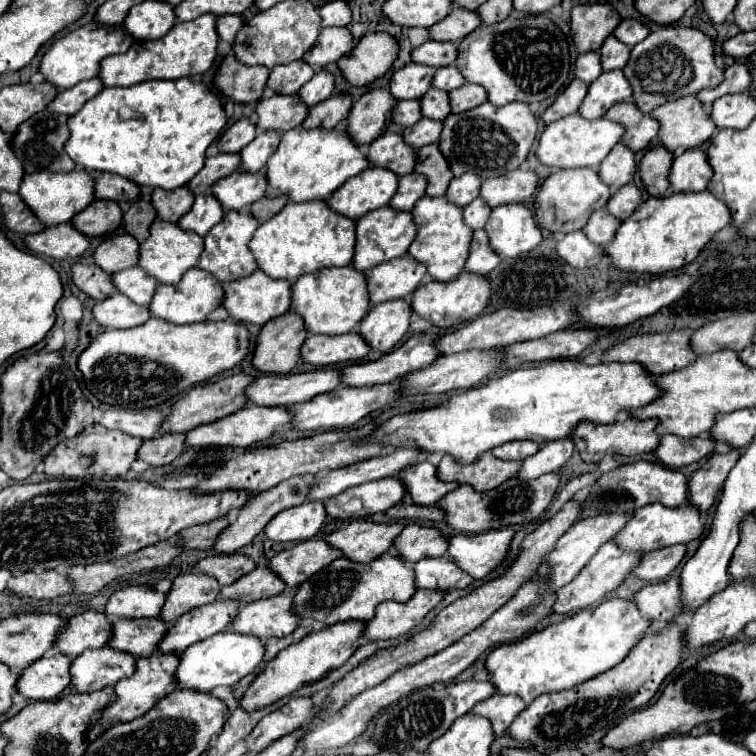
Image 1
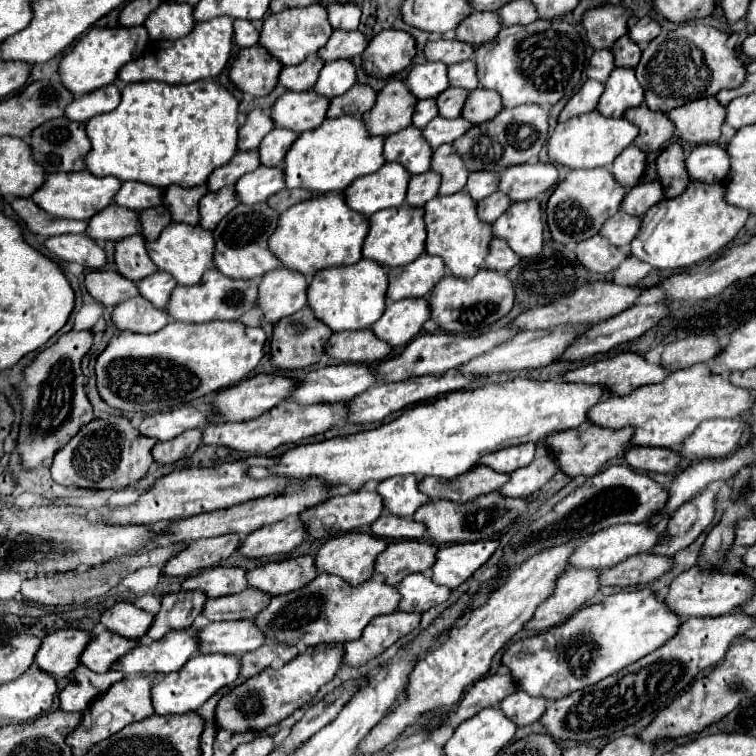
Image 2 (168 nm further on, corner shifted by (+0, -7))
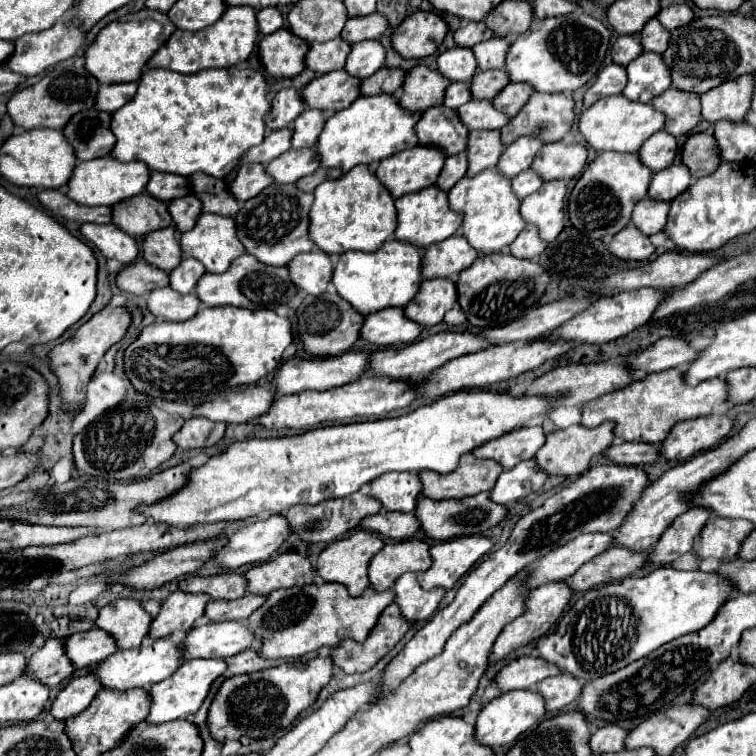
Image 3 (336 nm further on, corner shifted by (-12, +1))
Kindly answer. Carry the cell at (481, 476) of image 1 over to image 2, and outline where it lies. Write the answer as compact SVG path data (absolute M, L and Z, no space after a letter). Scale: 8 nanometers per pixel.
M476 465L468 473L452 479L452 481L440 481L436 483L436 477L426 477L420 481L422 493L426 493L432 499L450 499L450 501L472 501L480 495L488 495L492 491L498 491L500 485L508 481L508 475L496 473L488 465Z

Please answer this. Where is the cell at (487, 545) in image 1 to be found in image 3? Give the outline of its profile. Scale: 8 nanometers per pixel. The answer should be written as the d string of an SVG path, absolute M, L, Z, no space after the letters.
M458 537L452 541L436 543L430 549L432 567L422 573L420 585L430 591L436 587L452 589L456 581L488 551L492 549L492 541L488 537Z

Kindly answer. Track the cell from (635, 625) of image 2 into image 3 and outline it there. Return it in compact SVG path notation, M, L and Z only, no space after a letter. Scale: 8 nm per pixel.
M660 567L644 577L626 577L618 583L608 583L586 591L564 613L554 633L548 633L538 639L538 651L542 659L558 665L560 671L570 671L580 679L596 679L612 671L618 671L636 659L642 659L644 655L652 653L660 645L680 635L702 629L704 625L708 625L708 621L712 621L716 609L720 609L720 605L724 605L724 601L728 601L734 593L736 587L726 577L720 577L718 573L698 571L698 569L680 571L674 567Z

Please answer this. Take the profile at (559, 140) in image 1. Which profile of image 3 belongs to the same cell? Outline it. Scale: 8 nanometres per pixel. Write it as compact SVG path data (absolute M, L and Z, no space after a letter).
M624 95L602 97L590 109L580 115L580 133L586 143L596 151L620 151L620 153L636 153L642 143L652 137L656 131L664 127L664 113L656 111L652 105L628 101Z

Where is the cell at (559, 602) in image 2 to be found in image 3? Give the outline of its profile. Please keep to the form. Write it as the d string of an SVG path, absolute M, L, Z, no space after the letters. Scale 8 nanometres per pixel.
M556 581L556 583L548 583L548 585L542 585L542 587L532 589L532 591L528 593L528 597L526 597L526 609L524 609L524 613L522 613L520 617L516 617L514 621L510 621L510 623L502 629L502 633L498 635L498 639L494 641L494 647L492 647L490 657L488 657L488 659L490 659L490 665L494 665L496 661L504 659L504 657L510 655L512 651L516 651L516 649L528 645L530 641L542 637L544 633L548 633L548 629L560 619L560 615L562 615L564 607L568 605L570 597L572 597L572 589L570 589L564 581Z

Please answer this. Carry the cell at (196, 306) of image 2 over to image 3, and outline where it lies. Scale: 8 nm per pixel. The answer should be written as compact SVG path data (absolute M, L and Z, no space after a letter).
M250 253L240 255L226 273L206 273L196 287L198 299L208 307L236 305L246 309L276 309L280 305L286 305L292 297L296 297L296 293L298 289L288 277L288 267L264 265L256 261L256 257L250 257Z

